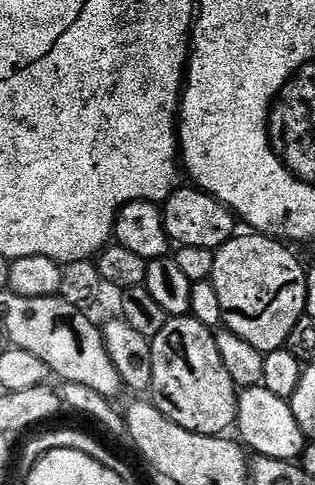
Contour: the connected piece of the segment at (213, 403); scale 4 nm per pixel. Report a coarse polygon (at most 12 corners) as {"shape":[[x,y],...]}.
{"shape":[[173,317],[153,386],[195,433],[227,434],[238,387],[213,330]]}

